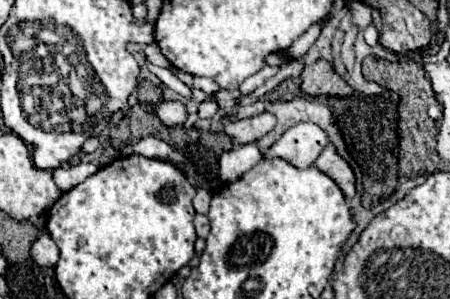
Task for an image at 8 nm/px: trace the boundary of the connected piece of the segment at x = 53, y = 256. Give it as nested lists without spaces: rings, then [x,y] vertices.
[[[44,233],[44,235],[40,235],[40,237],[32,243],[30,255],[38,265],[48,265],[48,267],[52,267],[52,265],[56,265],[56,261],[58,261],[58,247],[56,247],[56,243],[52,241],[52,237]]]

